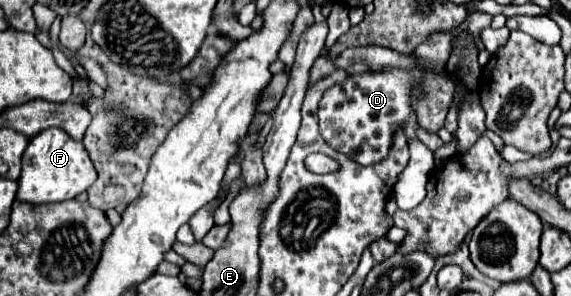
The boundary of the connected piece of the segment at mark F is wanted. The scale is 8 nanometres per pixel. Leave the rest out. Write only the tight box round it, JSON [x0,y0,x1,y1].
[18,127,96,203]

